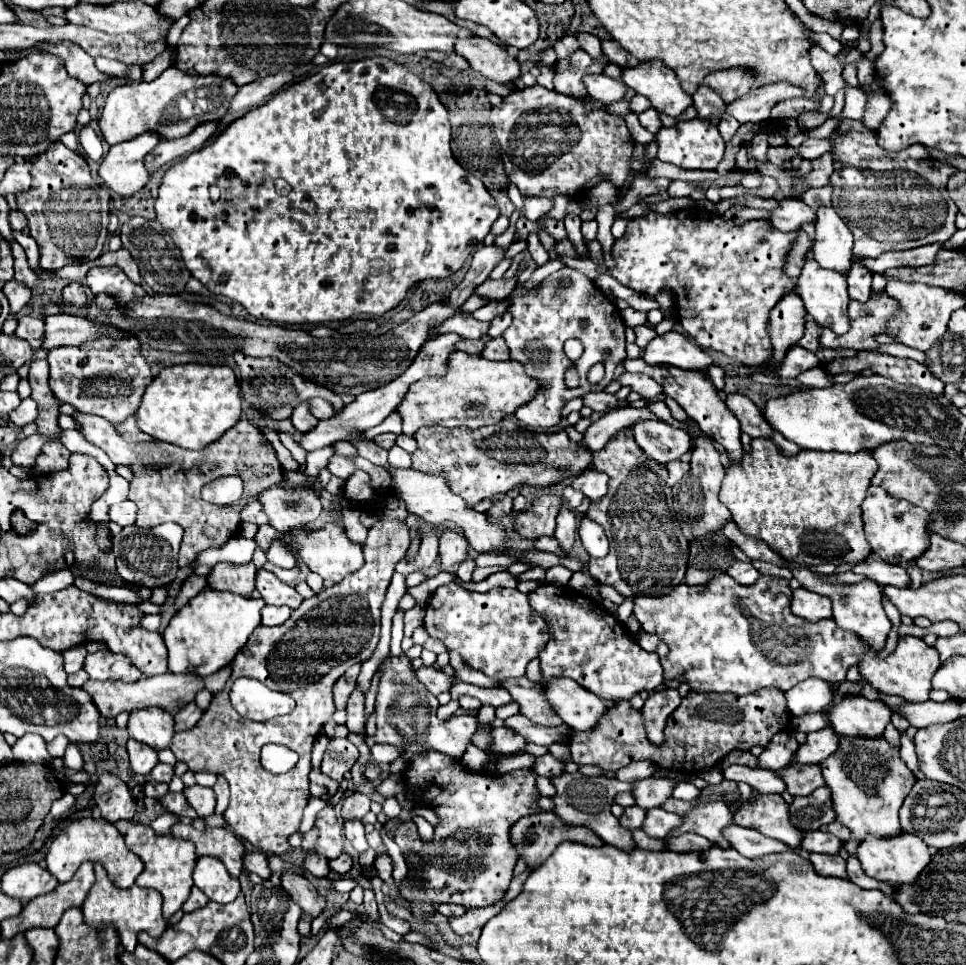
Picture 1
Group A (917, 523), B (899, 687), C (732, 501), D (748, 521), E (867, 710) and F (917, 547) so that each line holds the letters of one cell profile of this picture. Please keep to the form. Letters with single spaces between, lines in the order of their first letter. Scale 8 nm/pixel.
A F
B
C D
E

